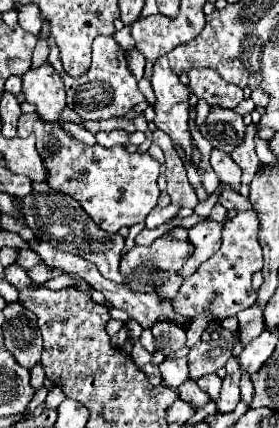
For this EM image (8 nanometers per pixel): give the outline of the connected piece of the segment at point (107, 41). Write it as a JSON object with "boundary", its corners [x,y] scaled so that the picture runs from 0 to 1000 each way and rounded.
{"boundary":[[[348,86],[333,96],[333,143],[326,161],[297,171],[290,180],[247,180],[219,152],[211,138],[211,114],[204,105],[183,110],[176,124],[176,147],[219,171],[233,213],[240,213],[240,250],[283,264],[290,278],[305,283],[355,283],[355,278],[391,278],[391,273],[441,273],[455,259],[470,259],[484,245],[498,245],[520,227],[491,208],[491,185],[455,157],[455,129],[448,119],[419,105],[405,86]]]}

